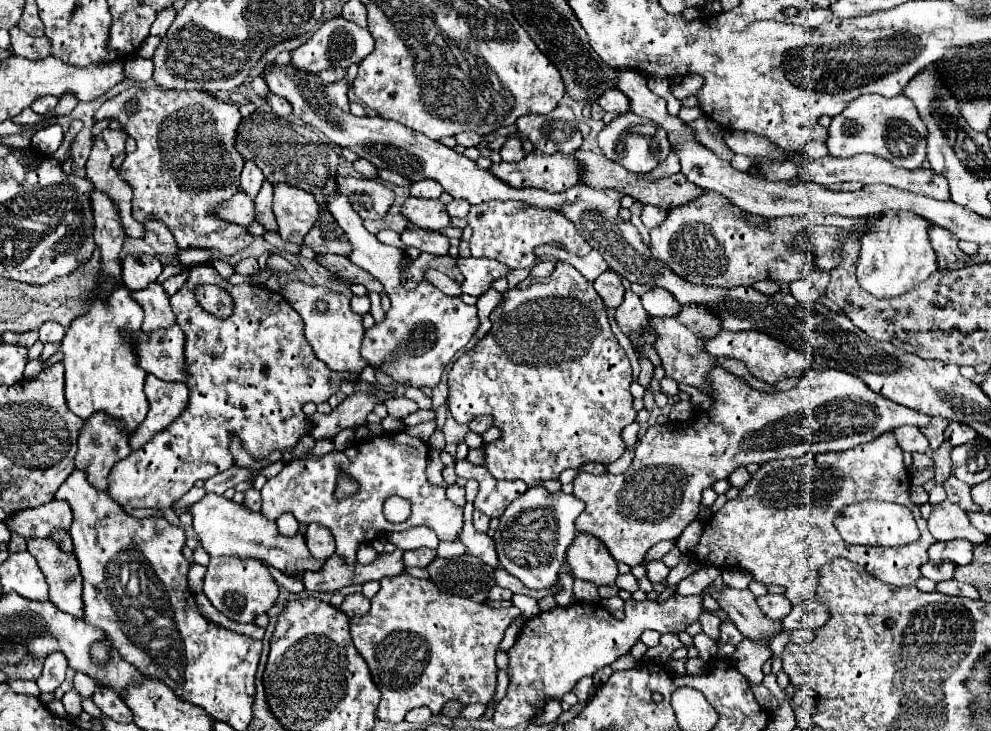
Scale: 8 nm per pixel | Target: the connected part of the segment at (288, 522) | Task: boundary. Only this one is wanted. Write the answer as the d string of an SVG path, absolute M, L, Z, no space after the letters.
M290 513L281 515L276 524L279 533L287 537L292 537L299 531L299 523Z

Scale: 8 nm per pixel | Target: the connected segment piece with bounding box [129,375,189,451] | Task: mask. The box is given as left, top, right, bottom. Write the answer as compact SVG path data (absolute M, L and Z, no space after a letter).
M147 375L145 393L149 399L149 413L129 439L131 451L137 451L153 435L167 429L187 409L189 403L189 387L185 383L169 383L153 375Z

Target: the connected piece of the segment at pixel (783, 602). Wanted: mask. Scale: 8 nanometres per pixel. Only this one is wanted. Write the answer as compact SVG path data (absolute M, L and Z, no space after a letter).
M763 595L757 599L757 605L769 619L783 619L793 607L785 595Z

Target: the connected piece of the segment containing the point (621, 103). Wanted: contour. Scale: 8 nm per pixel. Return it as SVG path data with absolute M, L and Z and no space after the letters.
M619 89L605 91L605 95L601 95L597 99L597 103L605 111L611 111L611 113L627 113L629 111L629 97L623 91L619 91Z

